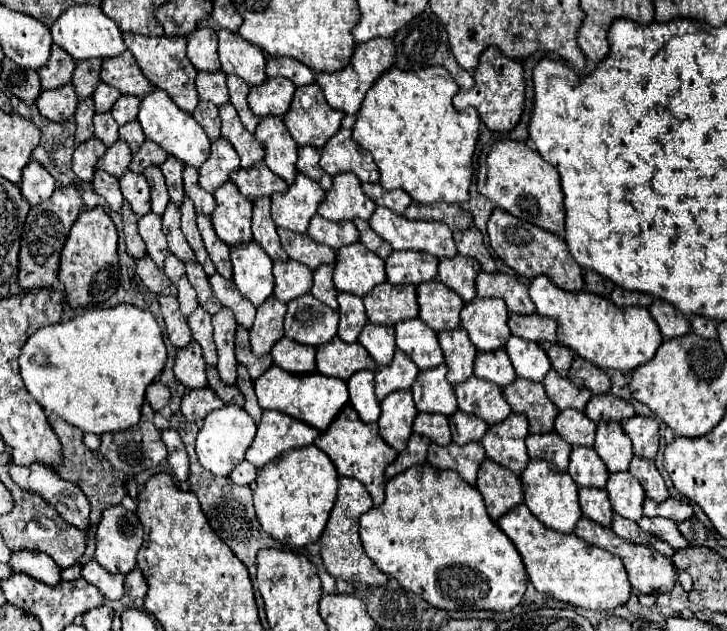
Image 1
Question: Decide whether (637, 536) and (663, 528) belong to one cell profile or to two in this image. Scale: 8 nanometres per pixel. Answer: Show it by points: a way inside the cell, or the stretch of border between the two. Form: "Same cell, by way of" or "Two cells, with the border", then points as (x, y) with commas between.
Two cells, with the border (637, 522), (637, 525), (639, 525), (639, 527), (643, 529), (645, 533), (650, 533), (651, 535), (654, 535), (658, 538)

